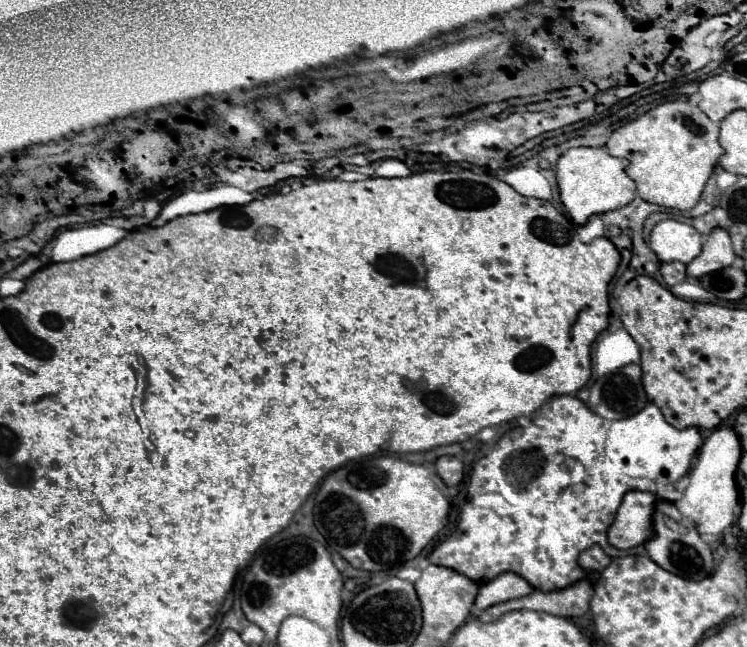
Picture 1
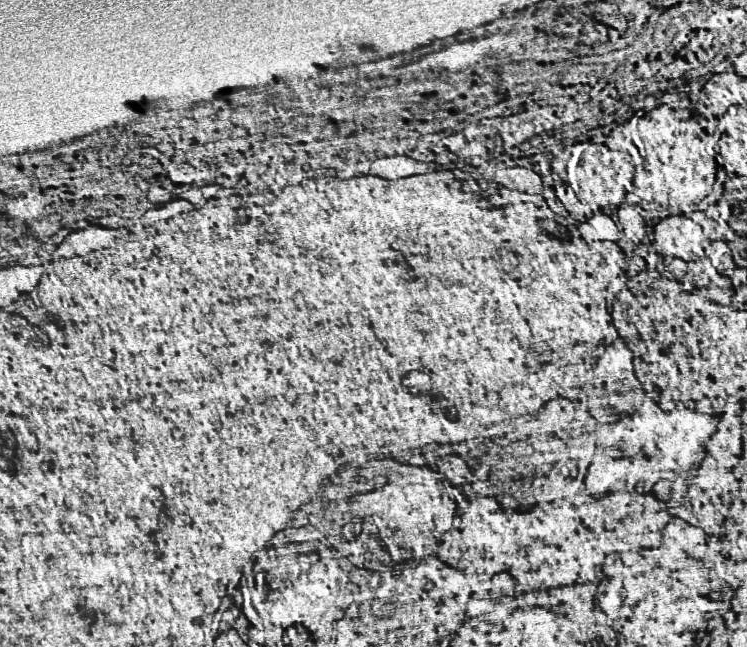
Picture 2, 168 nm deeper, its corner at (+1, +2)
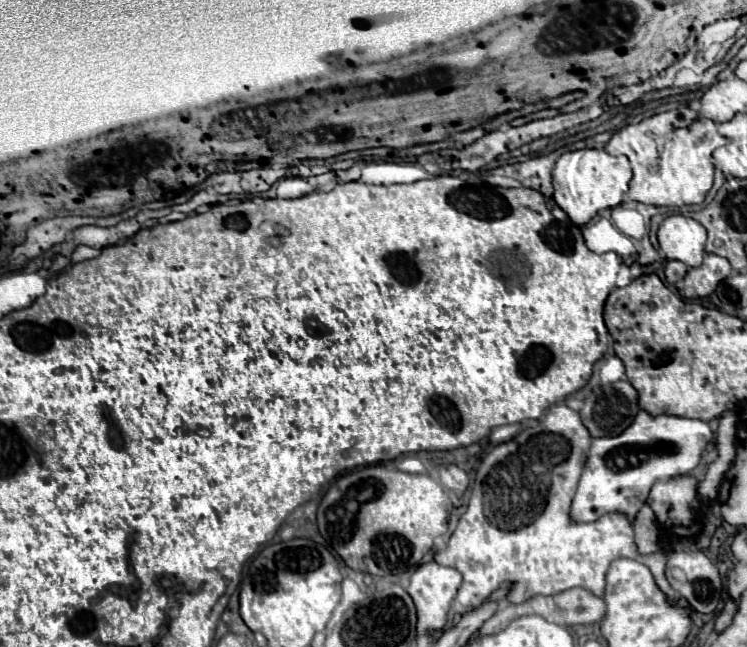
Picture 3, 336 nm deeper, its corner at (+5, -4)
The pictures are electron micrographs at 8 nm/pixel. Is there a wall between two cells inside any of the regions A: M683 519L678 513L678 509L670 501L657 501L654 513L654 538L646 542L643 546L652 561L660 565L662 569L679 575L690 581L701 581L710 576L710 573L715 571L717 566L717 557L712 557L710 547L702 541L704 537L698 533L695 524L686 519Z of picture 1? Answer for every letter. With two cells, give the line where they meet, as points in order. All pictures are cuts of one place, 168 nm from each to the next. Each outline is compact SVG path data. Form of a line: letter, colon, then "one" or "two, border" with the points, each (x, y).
A: one

